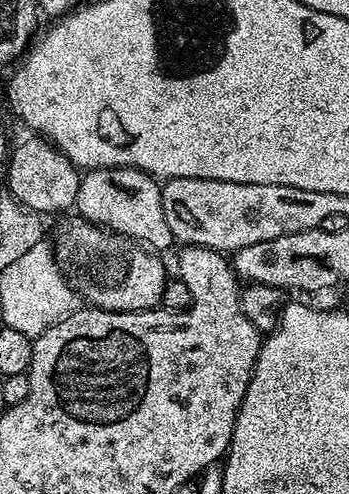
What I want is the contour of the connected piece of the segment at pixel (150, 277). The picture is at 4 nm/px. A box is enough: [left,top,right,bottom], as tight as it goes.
[55,216,167,310]

